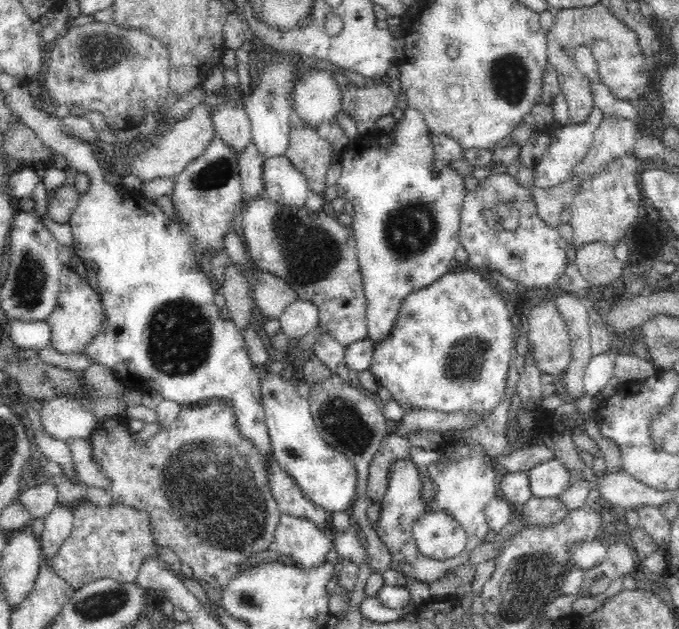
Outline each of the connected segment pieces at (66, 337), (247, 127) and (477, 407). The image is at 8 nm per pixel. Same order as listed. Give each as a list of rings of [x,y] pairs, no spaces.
[[[61,266],[60,290],[56,309],[51,316],[48,316],[47,320],[51,330],[49,346],[60,352],[60,354],[80,354],[83,352],[83,346],[100,328],[100,322],[104,318],[101,298],[88,283],[76,273],[75,268]]]
[[[243,101],[240,104],[224,103],[218,106],[213,119],[218,136],[238,156],[252,142],[251,122]]]
[[[460,268],[454,272],[446,272],[438,280],[433,281],[426,288],[421,288],[416,292],[411,292],[410,295],[404,299],[403,306],[400,308],[399,319],[396,320],[394,331],[391,332],[388,338],[384,339],[382,343],[376,343],[374,354],[372,355],[372,362],[369,371],[376,379],[377,384],[384,386],[387,392],[390,392],[391,398],[403,404],[407,410],[439,410],[440,412],[477,412],[482,420],[492,414],[497,406],[504,398],[506,392],[506,382],[508,382],[508,370],[510,370],[510,360],[512,360],[512,344],[514,344],[516,335],[514,331],[516,328],[512,322],[512,312],[508,307],[509,300],[505,294],[499,289],[490,286],[482,274],[478,270],[468,270],[468,268]]]

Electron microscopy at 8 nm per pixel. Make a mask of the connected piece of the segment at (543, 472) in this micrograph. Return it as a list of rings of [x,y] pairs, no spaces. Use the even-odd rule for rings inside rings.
[[[558,460],[534,466],[529,471],[532,497],[557,498],[569,487],[571,475]]]

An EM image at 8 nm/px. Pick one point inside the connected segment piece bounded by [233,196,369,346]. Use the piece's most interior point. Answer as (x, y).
(315, 254)

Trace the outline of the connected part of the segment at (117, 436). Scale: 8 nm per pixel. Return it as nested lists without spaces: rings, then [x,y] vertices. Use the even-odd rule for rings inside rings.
[[[217,399],[204,406],[183,406],[176,420],[167,429],[158,431],[156,436],[152,436],[144,446],[138,446],[138,448],[130,440],[130,431],[126,423],[122,424],[120,420],[112,420],[112,417],[108,416],[104,420],[97,422],[94,434],[89,434],[88,443],[92,448],[92,459],[100,467],[100,471],[104,472],[106,477],[110,479],[110,486],[108,486],[107,490],[112,495],[114,502],[131,506],[133,509],[146,511],[149,516],[149,530],[152,531],[152,538],[158,545],[174,550],[185,572],[192,579],[200,582],[207,589],[210,588],[210,590],[226,587],[236,575],[240,574],[240,572],[245,572],[245,570],[240,571],[240,567],[238,567],[241,562],[244,562],[246,558],[256,554],[256,552],[264,552],[272,544],[272,541],[275,540],[277,522],[282,515],[278,503],[271,493],[264,462],[261,462],[261,456],[257,449],[254,448],[252,441],[240,433],[234,409],[226,405],[226,401]]]

